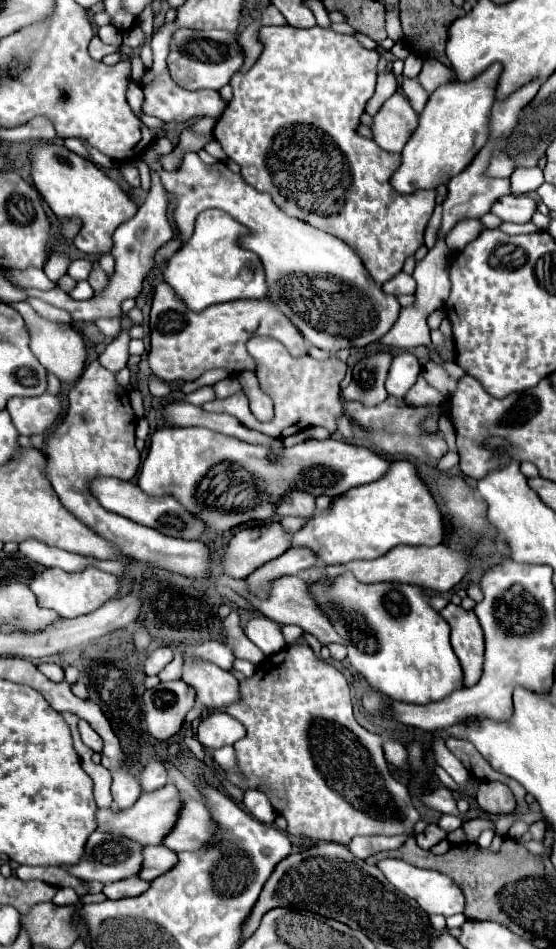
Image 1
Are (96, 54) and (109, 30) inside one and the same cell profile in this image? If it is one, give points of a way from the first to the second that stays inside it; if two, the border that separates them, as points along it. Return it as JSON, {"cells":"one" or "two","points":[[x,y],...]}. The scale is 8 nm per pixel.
{"cells":"two","points":[[97,36],[104,44],[116,46],[116,48],[120,49]]}

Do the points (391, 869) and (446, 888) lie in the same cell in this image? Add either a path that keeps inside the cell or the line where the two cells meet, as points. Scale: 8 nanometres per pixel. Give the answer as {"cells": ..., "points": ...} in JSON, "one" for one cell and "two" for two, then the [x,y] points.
{"cells":"one","points":[[416,885]]}

